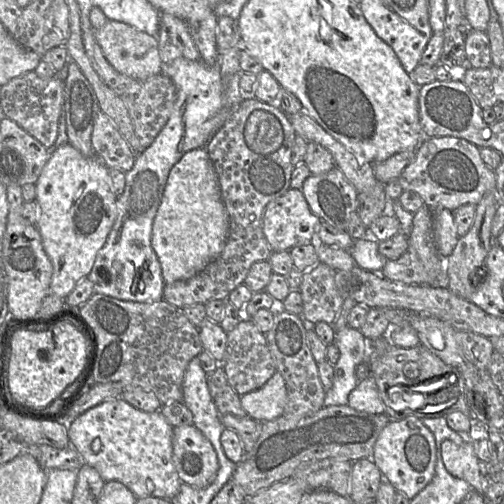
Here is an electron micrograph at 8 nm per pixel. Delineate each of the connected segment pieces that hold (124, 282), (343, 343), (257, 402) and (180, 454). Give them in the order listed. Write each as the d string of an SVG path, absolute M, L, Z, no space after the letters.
M220 55L216 64L209 66L202 60L190 60L179 57L168 64L163 64L163 73L175 84L176 100L171 115L156 136L152 144L136 156L134 166L125 173L125 188L116 201L116 219L104 246L99 250L90 274L87 276L93 283L94 292L124 301L153 303L163 299L164 279L160 262L151 245L153 221L161 203L163 192L172 167L188 151L205 147L212 137L209 137L209 119L224 107L239 106L246 98L241 91L238 72L223 86L220 74Z
M347 326L335 331L333 343L338 347L340 357L333 365L333 385L326 391L324 407L348 405L349 394L359 383L356 368L370 357L367 340L359 329Z
M279 372L259 389L240 396L247 416L259 421L269 421L284 414L287 400L285 380Z
M193 425L173 428L173 463L182 483L205 488L216 478L219 462L210 441Z

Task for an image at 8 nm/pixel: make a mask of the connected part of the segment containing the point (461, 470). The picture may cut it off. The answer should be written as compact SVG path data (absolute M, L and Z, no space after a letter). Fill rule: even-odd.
M470 437L466 438L467 440L461 445L445 440L441 446L442 459L451 475L466 481L472 490L483 495L487 479L479 472L479 459L474 452L473 440Z

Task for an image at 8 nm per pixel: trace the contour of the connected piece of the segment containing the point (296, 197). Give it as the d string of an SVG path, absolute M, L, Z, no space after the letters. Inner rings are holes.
M289 188L282 196L267 204L263 213L263 233L272 252L290 251L293 247L311 243L321 219L310 209L301 189Z

